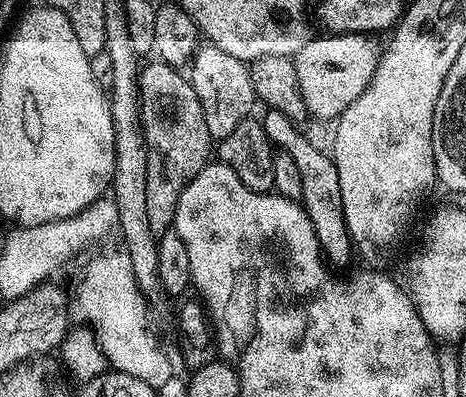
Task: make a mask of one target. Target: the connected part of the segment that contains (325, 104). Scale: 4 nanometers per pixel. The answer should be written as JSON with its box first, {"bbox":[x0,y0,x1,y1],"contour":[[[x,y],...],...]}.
{"bbox":[292,32,379,121],"contour":[[[346,32],[344,34],[324,34],[310,38],[307,46],[292,57],[295,73],[298,75],[299,90],[310,117],[317,120],[336,121],[338,116],[367,90],[377,69],[379,48],[372,44],[365,34]]]}

